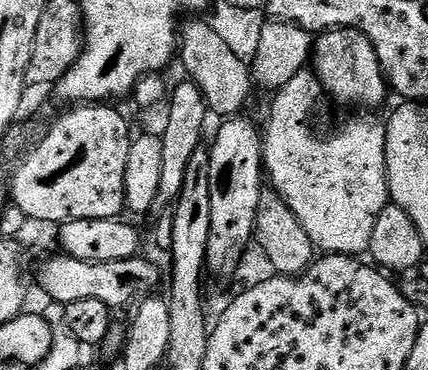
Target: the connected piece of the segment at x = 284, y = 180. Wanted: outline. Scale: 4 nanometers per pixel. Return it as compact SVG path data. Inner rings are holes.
M303 69L286 85L276 91L274 104L270 107L270 120L264 123L262 162L269 186L295 214L304 232L319 252L332 255L362 257L370 250L372 229L376 220L390 203L390 186L386 180L386 123L373 119L373 114L358 113L355 119L338 127L327 139L321 139L310 124L310 114L318 107L318 98L323 98L322 84L313 70Z

